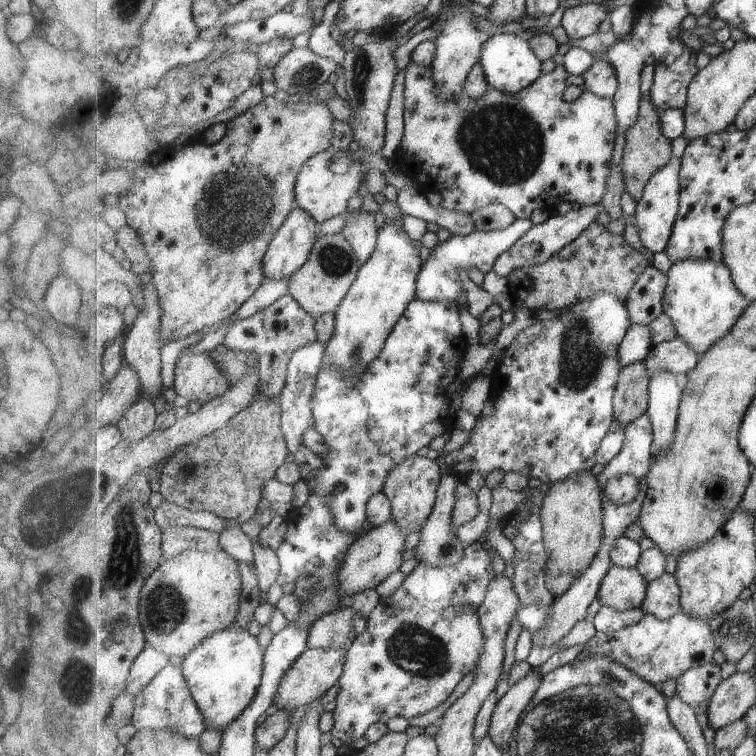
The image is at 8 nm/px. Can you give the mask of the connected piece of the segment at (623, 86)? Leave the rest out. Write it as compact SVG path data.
M619 39L608 51L605 60L611 63L618 76L618 89L612 98L616 104L616 117L618 132L627 136L628 130L637 122L640 111L641 97L641 72L645 68L646 58L630 42Z

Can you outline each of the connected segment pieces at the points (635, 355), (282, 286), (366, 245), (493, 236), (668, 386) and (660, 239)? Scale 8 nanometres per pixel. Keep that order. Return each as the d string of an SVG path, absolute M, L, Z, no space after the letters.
M632 325L620 344L620 365L623 368L633 363L643 363L654 345L652 332L648 326Z
M266 278L261 288L236 312L236 320L252 317L260 310L271 306L277 299L289 294L289 283L289 279L276 281L275 279Z
M361 209L352 212L354 216L348 221L342 232L355 250L362 267L375 252L378 245L379 230L375 217Z
M516 219L507 228L500 231L477 231L473 230L468 235L453 235L448 241L438 242L431 250L429 257L422 266L416 284L416 298L424 301L439 302L453 301L461 296L463 282L459 278L459 270L477 268L483 272L493 271L496 260L513 247L520 238L523 238L533 228L530 219Z
M658 372L650 380L647 414L654 426L652 453L655 457L674 443L683 393L684 389L679 386L677 376L672 372Z
M672 158L665 168L662 168L649 182L635 209L635 224L642 241L642 246L653 254L662 253L668 247L674 224L677 222L680 212L680 194L682 184L680 170L682 159Z

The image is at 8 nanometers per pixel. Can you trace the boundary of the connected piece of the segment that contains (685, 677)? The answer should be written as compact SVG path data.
M711 661L684 672L676 680L676 694L693 708L701 708L701 702L711 702L721 681L721 668Z

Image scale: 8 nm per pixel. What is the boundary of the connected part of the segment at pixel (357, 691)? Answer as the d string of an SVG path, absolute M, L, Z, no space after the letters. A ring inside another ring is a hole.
M475 541L467 546L465 549L465 556L457 566L434 567L433 565L419 563L417 568L405 577L400 587L392 595L381 597L379 599L379 604L375 606L374 610L367 618L367 630L361 634L357 634L353 644L350 646L349 650L347 650L344 674L338 683L338 692L335 698L336 708L332 711L334 714L334 727L331 734L335 738L339 738L345 746L349 746L353 744L355 740L363 738L365 732L367 732L375 722L386 723L389 722L391 718L395 718L395 716L402 716L410 722L415 717L423 716L425 713L441 706L441 704L449 698L449 694L453 694L453 690L457 688L457 684L459 684L471 670L476 670L482 652L485 652L486 638L478 611L487 598L488 586L493 582L495 577L496 573L495 570L493 570L493 554L483 548L482 542Z

